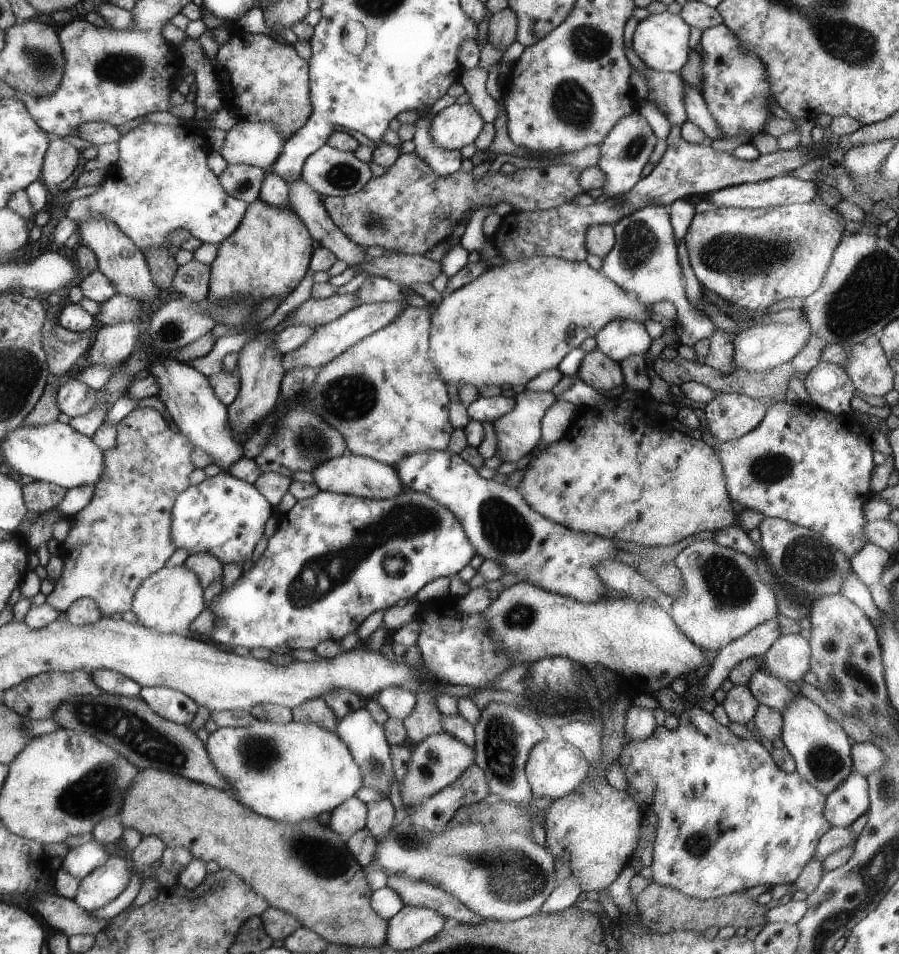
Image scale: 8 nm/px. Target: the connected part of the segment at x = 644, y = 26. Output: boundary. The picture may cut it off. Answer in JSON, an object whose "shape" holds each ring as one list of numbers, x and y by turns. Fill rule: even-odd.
{"shape":[[661,12,651,14,638,22,632,35,632,50,635,56,649,69,659,72,675,73,685,66,690,54,688,44,689,26,679,18,678,14]]}

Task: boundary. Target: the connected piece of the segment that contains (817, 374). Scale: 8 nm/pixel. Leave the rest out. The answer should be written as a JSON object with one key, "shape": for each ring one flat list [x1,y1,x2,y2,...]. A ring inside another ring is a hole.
{"shape":[[819,361,807,372,803,385,807,394,805,405,835,415,850,415,854,387,843,367]]}

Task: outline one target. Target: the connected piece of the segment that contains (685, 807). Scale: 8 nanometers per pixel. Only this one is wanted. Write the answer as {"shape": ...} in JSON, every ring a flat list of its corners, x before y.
{"shape":[[694,705,689,706,687,710,683,710,679,714,677,720,679,722,677,728,669,730,664,726,656,726,651,736,645,738,645,740,628,742,623,746,618,756,621,766,625,768,625,776,629,780,629,786,626,788,627,792,631,796,634,796,637,792,637,797,643,801,643,810,651,811,651,814,654,814,657,818,655,840,652,842,652,862,650,864,652,882,661,884,661,886,671,886,683,895,699,900,745,892,749,888,763,884,767,884,769,887,782,884,790,885,797,876,800,876,801,868,804,868,805,864,808,864,808,861,814,856,819,838,831,827,823,816,824,803,827,797,823,796,821,792,817,792,811,784,808,784,796,772,787,774,787,772,780,770,760,742,751,738,747,738,747,740,737,738,727,727,721,725,711,714,707,714,701,708]]}

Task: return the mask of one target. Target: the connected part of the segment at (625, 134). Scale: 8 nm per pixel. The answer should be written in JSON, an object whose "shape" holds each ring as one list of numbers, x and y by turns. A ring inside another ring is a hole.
{"shape":[[637,112,621,116,621,120,613,124,612,131,601,142,599,158,595,165,603,172,602,190,607,198,615,198,615,196,621,198,625,192,631,190,633,184,640,180,655,141,656,136,652,128,649,128,649,124]]}

